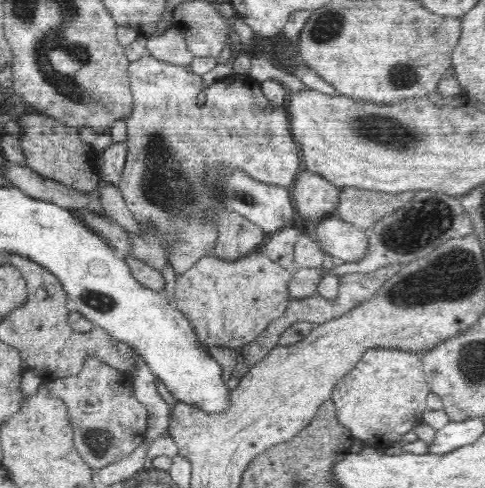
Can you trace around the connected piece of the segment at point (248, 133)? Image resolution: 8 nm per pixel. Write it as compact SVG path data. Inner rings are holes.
M152 55L131 62L128 74L134 109L131 118L126 120L127 155L119 189L137 223L153 222L151 226L163 240L161 245L167 250L169 264L176 275L181 275L216 246L218 227L212 225L214 219L208 208L229 209L220 203L220 199L216 201L216 191L205 180L208 166L221 164L228 169L240 169L258 183L289 189L303 170L301 150L290 132L287 104L275 108L250 75L233 73L206 86L204 80L188 68L164 63ZM200 92L204 92L202 102L198 100Z

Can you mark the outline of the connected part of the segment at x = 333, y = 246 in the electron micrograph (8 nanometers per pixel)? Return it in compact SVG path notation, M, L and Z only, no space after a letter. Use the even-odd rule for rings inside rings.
M331 215L316 224L316 241L336 261L358 262L368 252L370 235L367 229L356 228Z

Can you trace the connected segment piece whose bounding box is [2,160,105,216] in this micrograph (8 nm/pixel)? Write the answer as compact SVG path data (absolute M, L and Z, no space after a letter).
M8 160L2 168L4 177L8 180L8 186L18 187L26 193L26 196L57 204L60 208L69 211L85 208L105 216L104 207L100 203L100 193L96 190L91 193L76 191L64 184L42 177L27 165L20 166Z

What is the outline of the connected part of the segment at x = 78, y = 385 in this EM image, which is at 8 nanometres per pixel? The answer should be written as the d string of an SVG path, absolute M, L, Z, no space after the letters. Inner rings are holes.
M87 358L82 370L76 376L66 376L49 382L48 392L61 400L67 408L71 427L73 428L73 443L82 460L91 468L104 468L122 460L138 448L147 431L149 421L148 409L136 398L132 386L132 378L124 372L108 366L97 358Z

